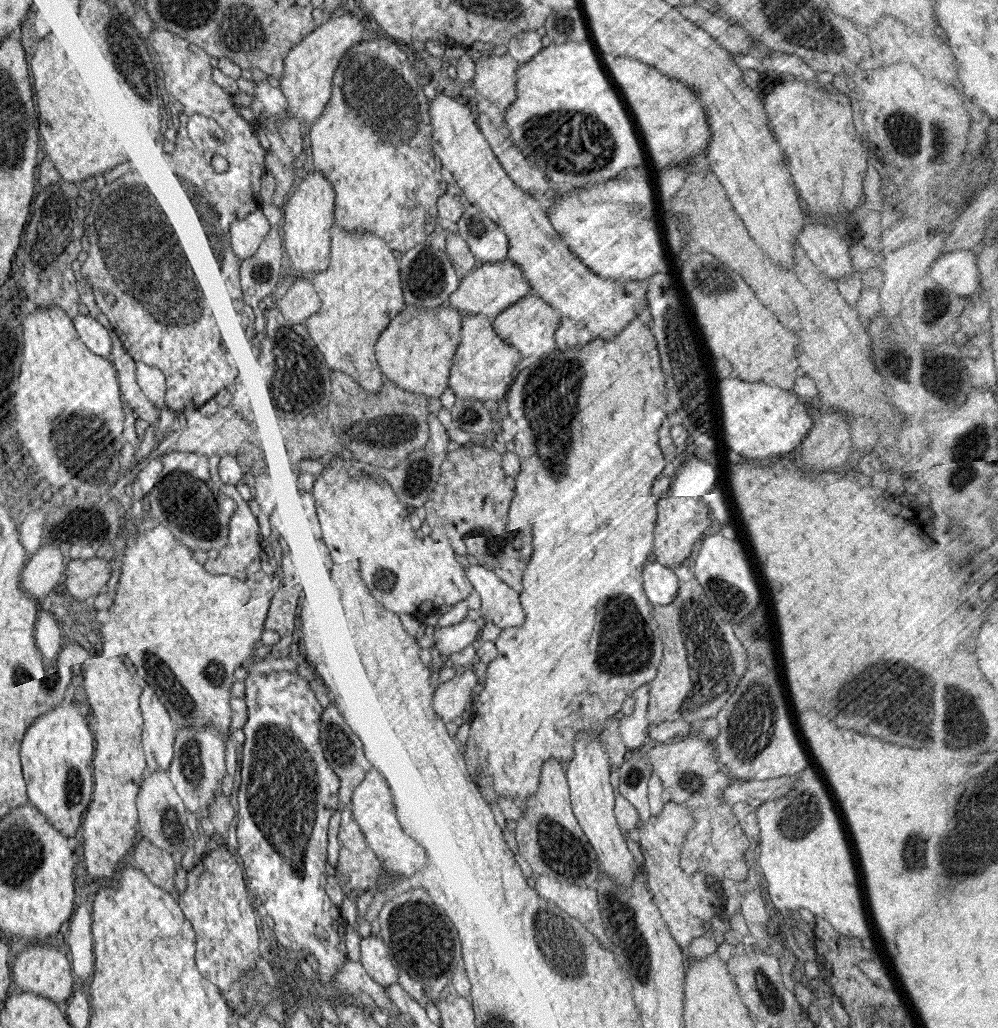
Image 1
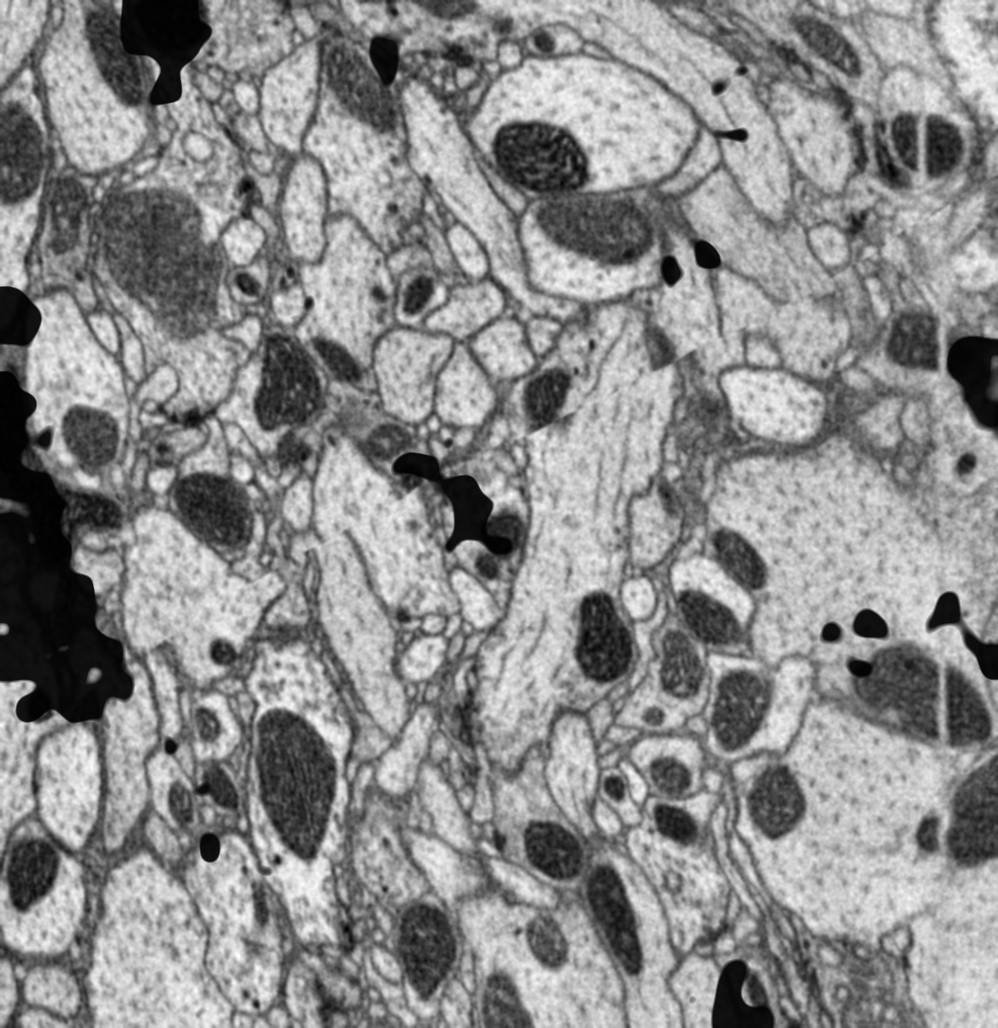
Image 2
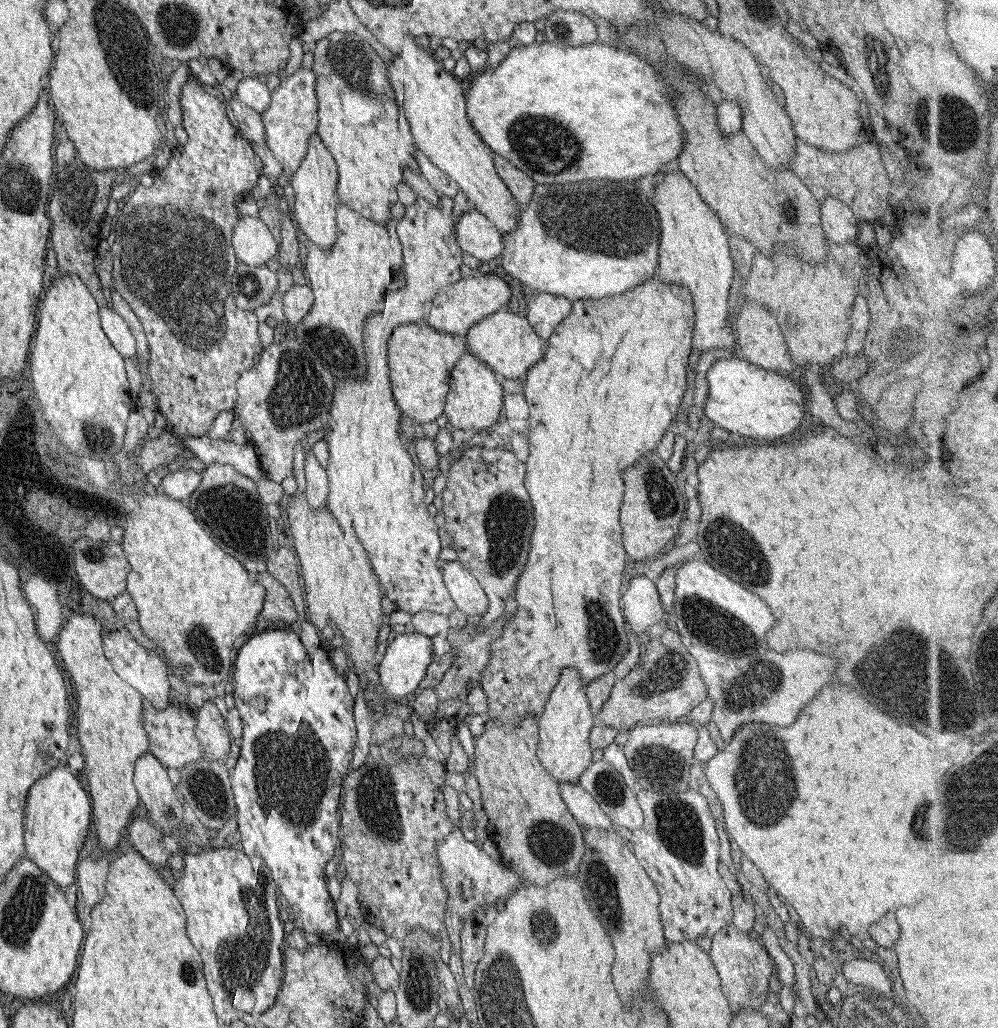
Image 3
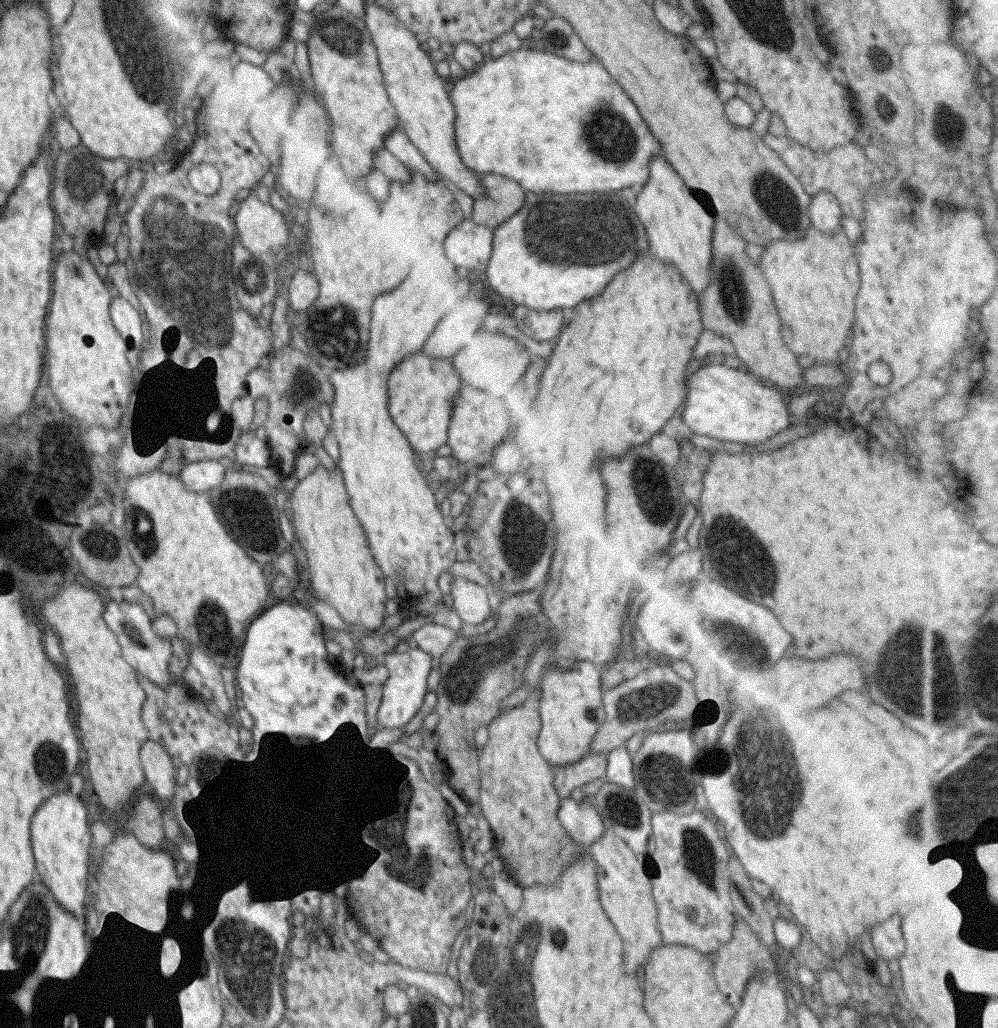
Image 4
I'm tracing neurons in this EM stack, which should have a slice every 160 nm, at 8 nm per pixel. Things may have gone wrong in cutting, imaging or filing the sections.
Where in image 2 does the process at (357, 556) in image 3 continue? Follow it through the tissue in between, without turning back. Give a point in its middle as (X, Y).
(353, 623)

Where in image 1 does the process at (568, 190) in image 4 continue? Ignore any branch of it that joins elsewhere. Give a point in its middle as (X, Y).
(588, 109)

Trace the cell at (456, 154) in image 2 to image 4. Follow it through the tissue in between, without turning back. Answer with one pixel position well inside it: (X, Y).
(427, 116)

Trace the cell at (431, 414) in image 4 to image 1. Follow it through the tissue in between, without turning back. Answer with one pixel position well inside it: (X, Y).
(416, 352)

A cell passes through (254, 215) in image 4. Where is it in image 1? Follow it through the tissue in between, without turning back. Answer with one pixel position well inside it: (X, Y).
(246, 234)

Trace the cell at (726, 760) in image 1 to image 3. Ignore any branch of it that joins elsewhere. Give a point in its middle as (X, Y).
(771, 690)

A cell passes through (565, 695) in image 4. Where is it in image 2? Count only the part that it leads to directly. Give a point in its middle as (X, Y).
(572, 774)

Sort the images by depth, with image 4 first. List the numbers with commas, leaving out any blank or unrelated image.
4, 3, 2, 1

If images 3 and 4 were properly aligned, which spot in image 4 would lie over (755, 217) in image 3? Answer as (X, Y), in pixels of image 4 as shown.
(748, 223)

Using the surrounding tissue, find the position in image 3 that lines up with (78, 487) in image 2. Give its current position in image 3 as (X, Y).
(86, 492)

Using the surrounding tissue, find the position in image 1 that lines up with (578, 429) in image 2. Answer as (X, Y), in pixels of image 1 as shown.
(575, 431)

